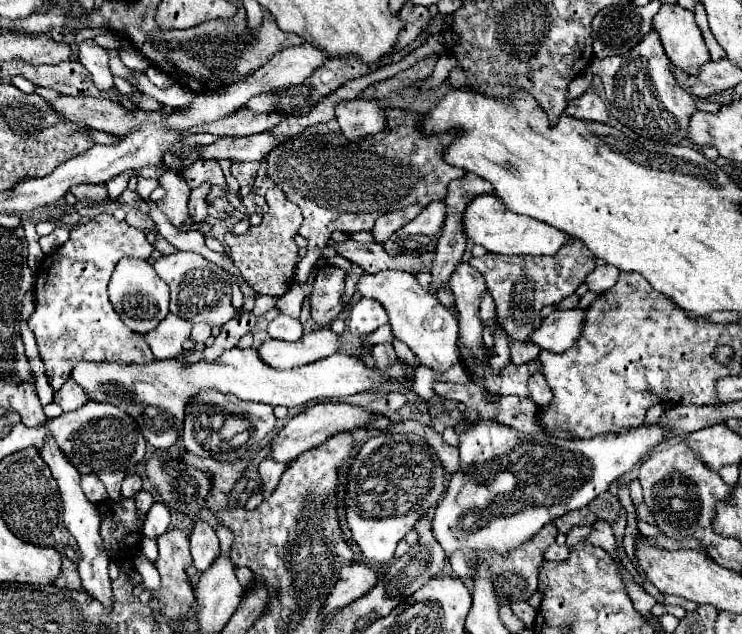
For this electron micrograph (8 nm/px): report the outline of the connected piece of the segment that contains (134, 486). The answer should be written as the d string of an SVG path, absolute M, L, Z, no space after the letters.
M127 475L123 485L121 485L121 495L123 497L135 497L143 489L143 481L139 475Z

